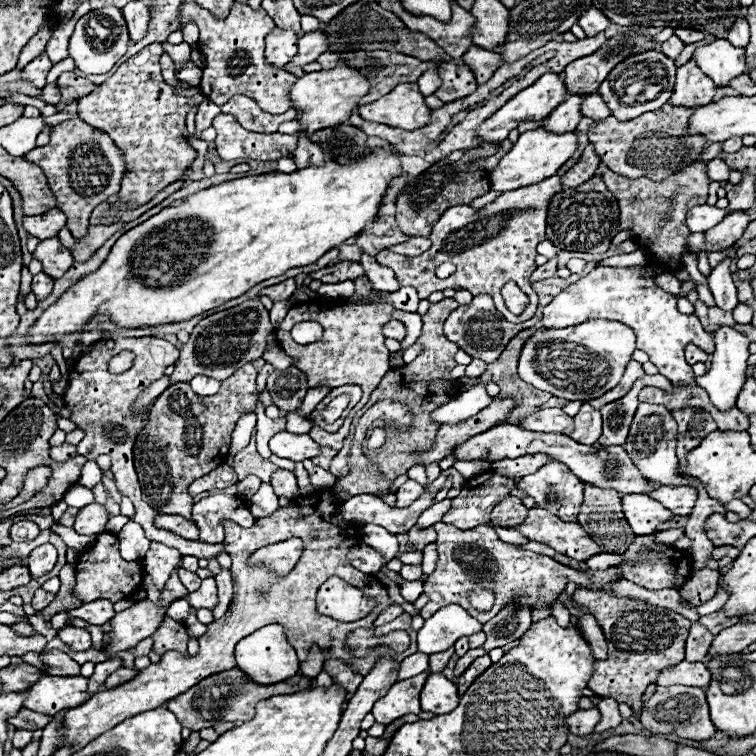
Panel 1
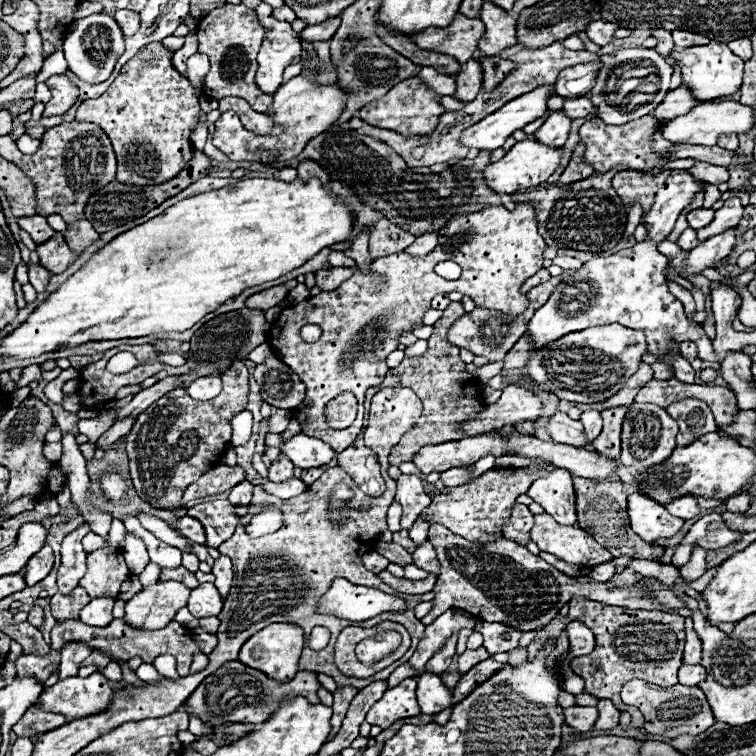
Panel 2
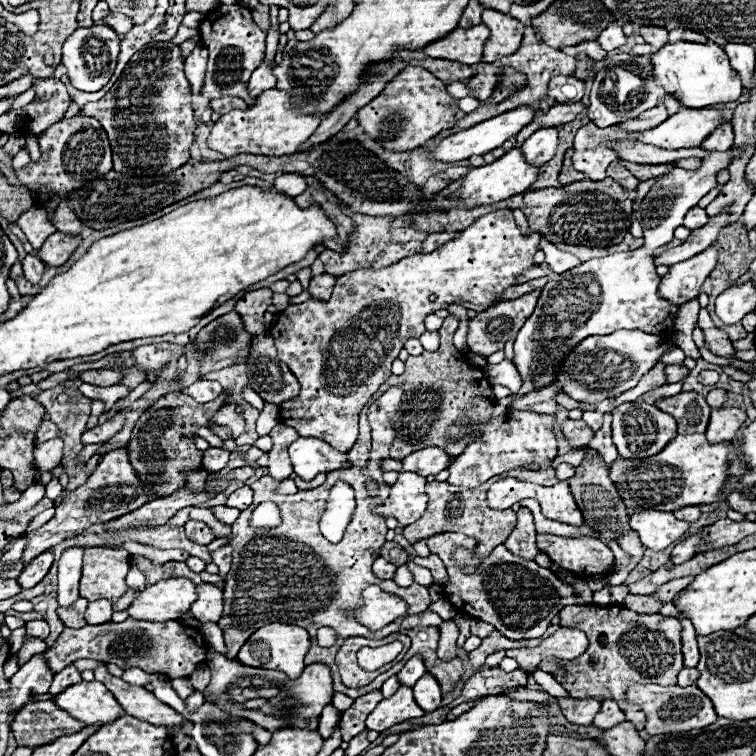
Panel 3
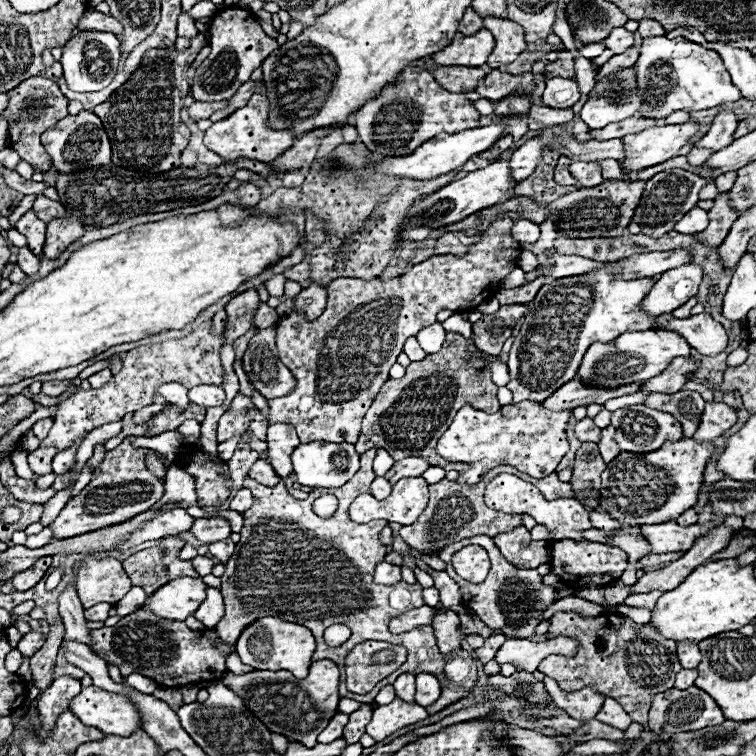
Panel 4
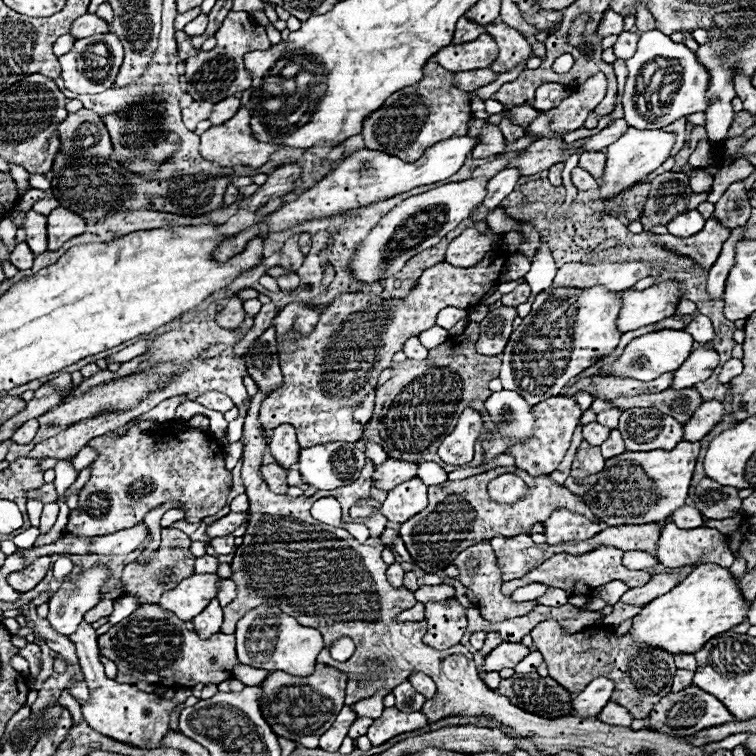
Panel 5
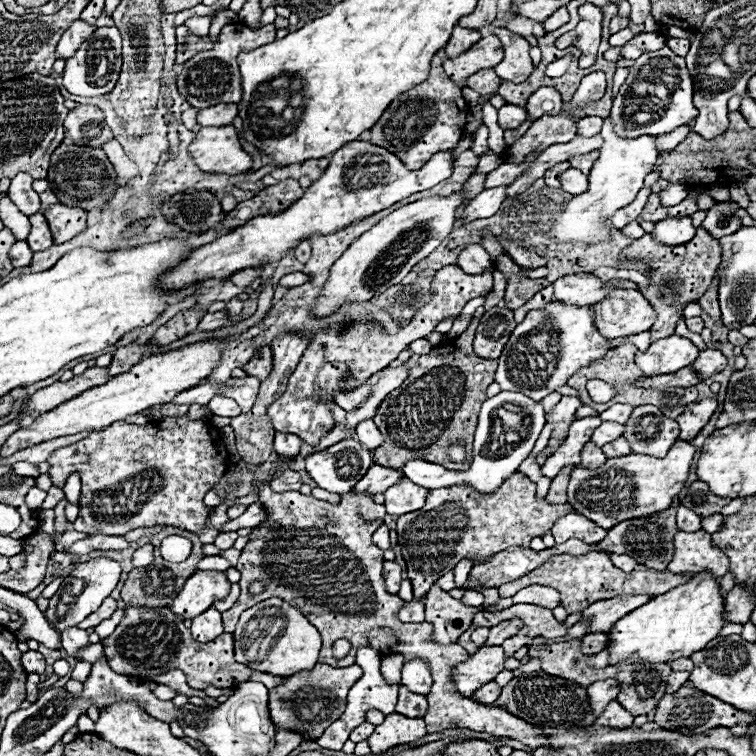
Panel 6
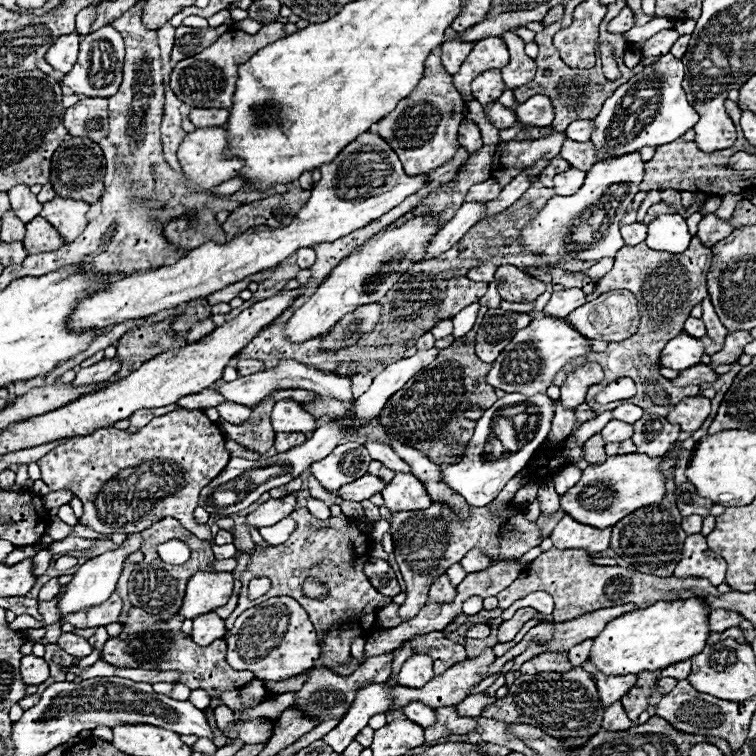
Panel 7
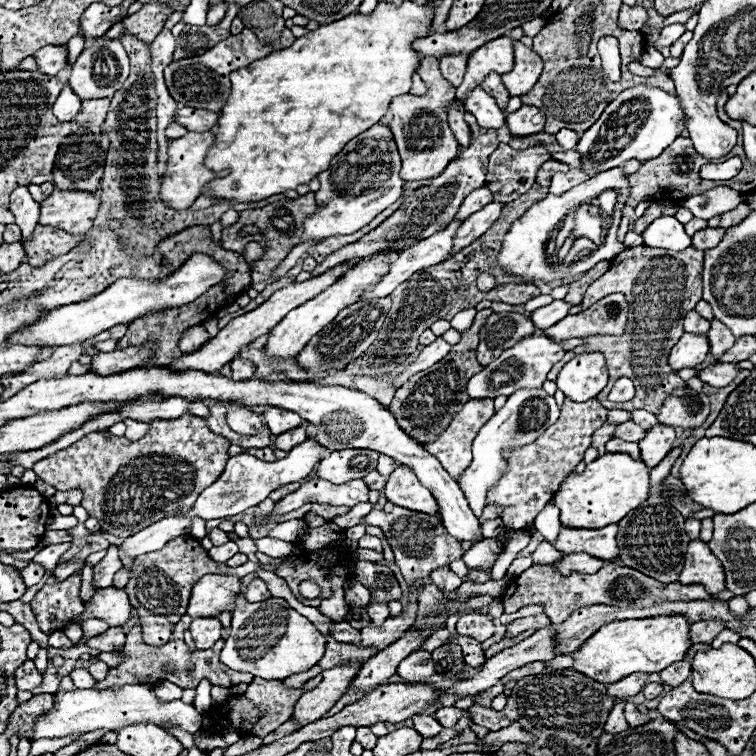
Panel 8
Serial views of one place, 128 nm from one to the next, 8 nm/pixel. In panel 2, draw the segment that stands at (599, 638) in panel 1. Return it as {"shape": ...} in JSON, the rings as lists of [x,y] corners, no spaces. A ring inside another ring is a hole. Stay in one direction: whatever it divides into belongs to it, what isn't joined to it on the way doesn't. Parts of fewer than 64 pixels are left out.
{"shape":[[[570,622],[566,626],[566,634],[568,634],[568,642],[570,642],[570,656],[584,656],[588,652],[592,652],[594,648],[594,634],[590,628],[586,628],[580,622]]]}

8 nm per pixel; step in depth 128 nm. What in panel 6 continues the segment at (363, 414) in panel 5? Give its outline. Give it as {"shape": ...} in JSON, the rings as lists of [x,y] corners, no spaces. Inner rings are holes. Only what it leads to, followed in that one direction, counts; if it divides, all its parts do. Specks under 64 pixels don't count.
{"shape":[[[362,384],[354,390],[334,390],[334,400],[338,406],[342,406],[346,412],[350,412],[352,408],[356,408],[356,404],[360,404],[368,394],[370,394],[372,386]],[[364,420],[360,426],[356,426],[356,434],[358,434],[358,440],[370,450],[376,450],[384,444],[382,434],[378,432],[378,428],[372,420]]]}

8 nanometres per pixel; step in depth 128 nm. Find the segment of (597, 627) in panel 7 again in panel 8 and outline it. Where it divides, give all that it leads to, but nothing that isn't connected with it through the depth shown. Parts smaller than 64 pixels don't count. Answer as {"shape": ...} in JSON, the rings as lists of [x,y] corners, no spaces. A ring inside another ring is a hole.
{"shape":[[[540,628],[536,630],[530,638],[522,640],[520,644],[506,648],[498,652],[496,656],[488,658],[482,668],[468,680],[462,680],[454,684],[452,688],[442,688],[440,696],[444,694],[458,694],[458,696],[470,696],[478,694],[482,690],[492,688],[504,674],[512,672],[514,668],[520,668],[530,662],[548,662],[556,654],[552,652],[552,630],[550,628]]]}

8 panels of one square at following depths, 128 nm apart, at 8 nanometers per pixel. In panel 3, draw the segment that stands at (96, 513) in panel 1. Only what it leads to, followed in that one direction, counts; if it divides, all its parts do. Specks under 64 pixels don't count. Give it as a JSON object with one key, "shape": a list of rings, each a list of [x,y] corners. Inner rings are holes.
{"shape":[[[68,548],[58,564],[58,604],[70,608],[78,596],[78,580],[82,568],[82,548]]]}

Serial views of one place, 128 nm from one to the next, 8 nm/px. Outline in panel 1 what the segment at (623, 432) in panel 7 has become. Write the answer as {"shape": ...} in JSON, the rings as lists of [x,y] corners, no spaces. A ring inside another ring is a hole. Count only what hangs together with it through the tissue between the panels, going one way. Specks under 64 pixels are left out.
{"shape":[[[542,408],[540,412],[528,416],[524,420],[524,428],[532,432],[544,432],[544,434],[564,434],[570,436],[574,432],[572,418],[564,414],[560,408]]]}

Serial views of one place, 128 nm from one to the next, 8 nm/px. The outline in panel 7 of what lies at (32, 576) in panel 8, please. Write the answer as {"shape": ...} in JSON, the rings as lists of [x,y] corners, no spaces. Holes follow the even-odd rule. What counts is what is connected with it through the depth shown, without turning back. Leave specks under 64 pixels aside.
{"shape":[[[42,550],[42,552],[38,552],[32,560],[34,560],[34,562],[32,562],[32,564],[34,564],[34,568],[32,568],[34,576],[42,576],[42,574],[48,570],[48,566],[50,566],[52,554],[50,554],[48,550]]]}

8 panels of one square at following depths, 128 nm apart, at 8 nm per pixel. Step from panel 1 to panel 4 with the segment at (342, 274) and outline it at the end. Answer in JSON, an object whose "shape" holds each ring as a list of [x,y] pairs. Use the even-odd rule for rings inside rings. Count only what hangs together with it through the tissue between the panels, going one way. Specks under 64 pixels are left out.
{"shape":[[[310,284],[308,288],[304,288],[294,298],[294,306],[292,306],[294,312],[302,312],[308,320],[316,320],[316,316],[320,316],[324,308],[326,308],[326,288],[318,284]]]}

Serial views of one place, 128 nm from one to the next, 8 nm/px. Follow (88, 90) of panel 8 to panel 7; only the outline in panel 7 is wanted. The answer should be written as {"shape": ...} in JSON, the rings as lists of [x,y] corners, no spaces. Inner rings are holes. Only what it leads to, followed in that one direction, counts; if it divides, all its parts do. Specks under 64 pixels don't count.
{"shape":[[[104,26],[92,34],[88,34],[80,42],[80,52],[74,68],[62,78],[62,84],[68,86],[74,94],[82,96],[104,96],[110,98],[118,92],[122,84],[122,68],[124,68],[124,40],[120,32],[112,26]]]}

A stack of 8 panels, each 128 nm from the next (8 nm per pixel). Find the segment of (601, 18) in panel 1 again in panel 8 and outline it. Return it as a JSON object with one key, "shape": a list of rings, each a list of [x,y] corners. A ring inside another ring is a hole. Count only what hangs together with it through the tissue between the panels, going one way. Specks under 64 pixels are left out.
{"shape":[[[672,24],[672,26],[662,28],[660,38],[658,38],[658,42],[656,42],[658,48],[662,48],[662,46],[672,46],[684,32],[686,32],[686,26],[684,26],[684,24]]]}

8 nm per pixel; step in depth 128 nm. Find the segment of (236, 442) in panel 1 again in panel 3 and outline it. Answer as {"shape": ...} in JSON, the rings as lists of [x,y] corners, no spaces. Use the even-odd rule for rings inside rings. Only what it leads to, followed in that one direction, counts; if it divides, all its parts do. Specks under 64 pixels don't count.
{"shape":[[[224,405],[212,418],[211,424],[230,426],[234,432],[234,438],[238,438],[244,432],[244,418],[236,411],[236,405]]]}

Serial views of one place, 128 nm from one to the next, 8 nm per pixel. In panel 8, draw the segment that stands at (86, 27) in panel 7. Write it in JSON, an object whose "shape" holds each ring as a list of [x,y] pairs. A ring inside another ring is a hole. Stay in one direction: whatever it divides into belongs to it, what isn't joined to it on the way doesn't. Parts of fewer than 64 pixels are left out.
{"shape":[[[78,34],[76,38],[72,38],[66,46],[68,46],[68,64],[72,66],[74,60],[76,60],[76,56],[84,50],[84,38],[82,38],[82,34]]]}

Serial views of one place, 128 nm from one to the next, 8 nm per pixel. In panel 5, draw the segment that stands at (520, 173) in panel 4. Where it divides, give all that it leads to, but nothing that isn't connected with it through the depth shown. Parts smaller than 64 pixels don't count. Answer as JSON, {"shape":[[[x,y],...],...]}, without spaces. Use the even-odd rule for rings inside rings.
{"shape":[[[506,168],[500,170],[488,184],[486,184],[486,198],[482,202],[482,206],[486,210],[494,210],[500,206],[500,202],[508,196],[508,192],[512,192],[512,188],[518,182],[518,170],[516,168]]]}

